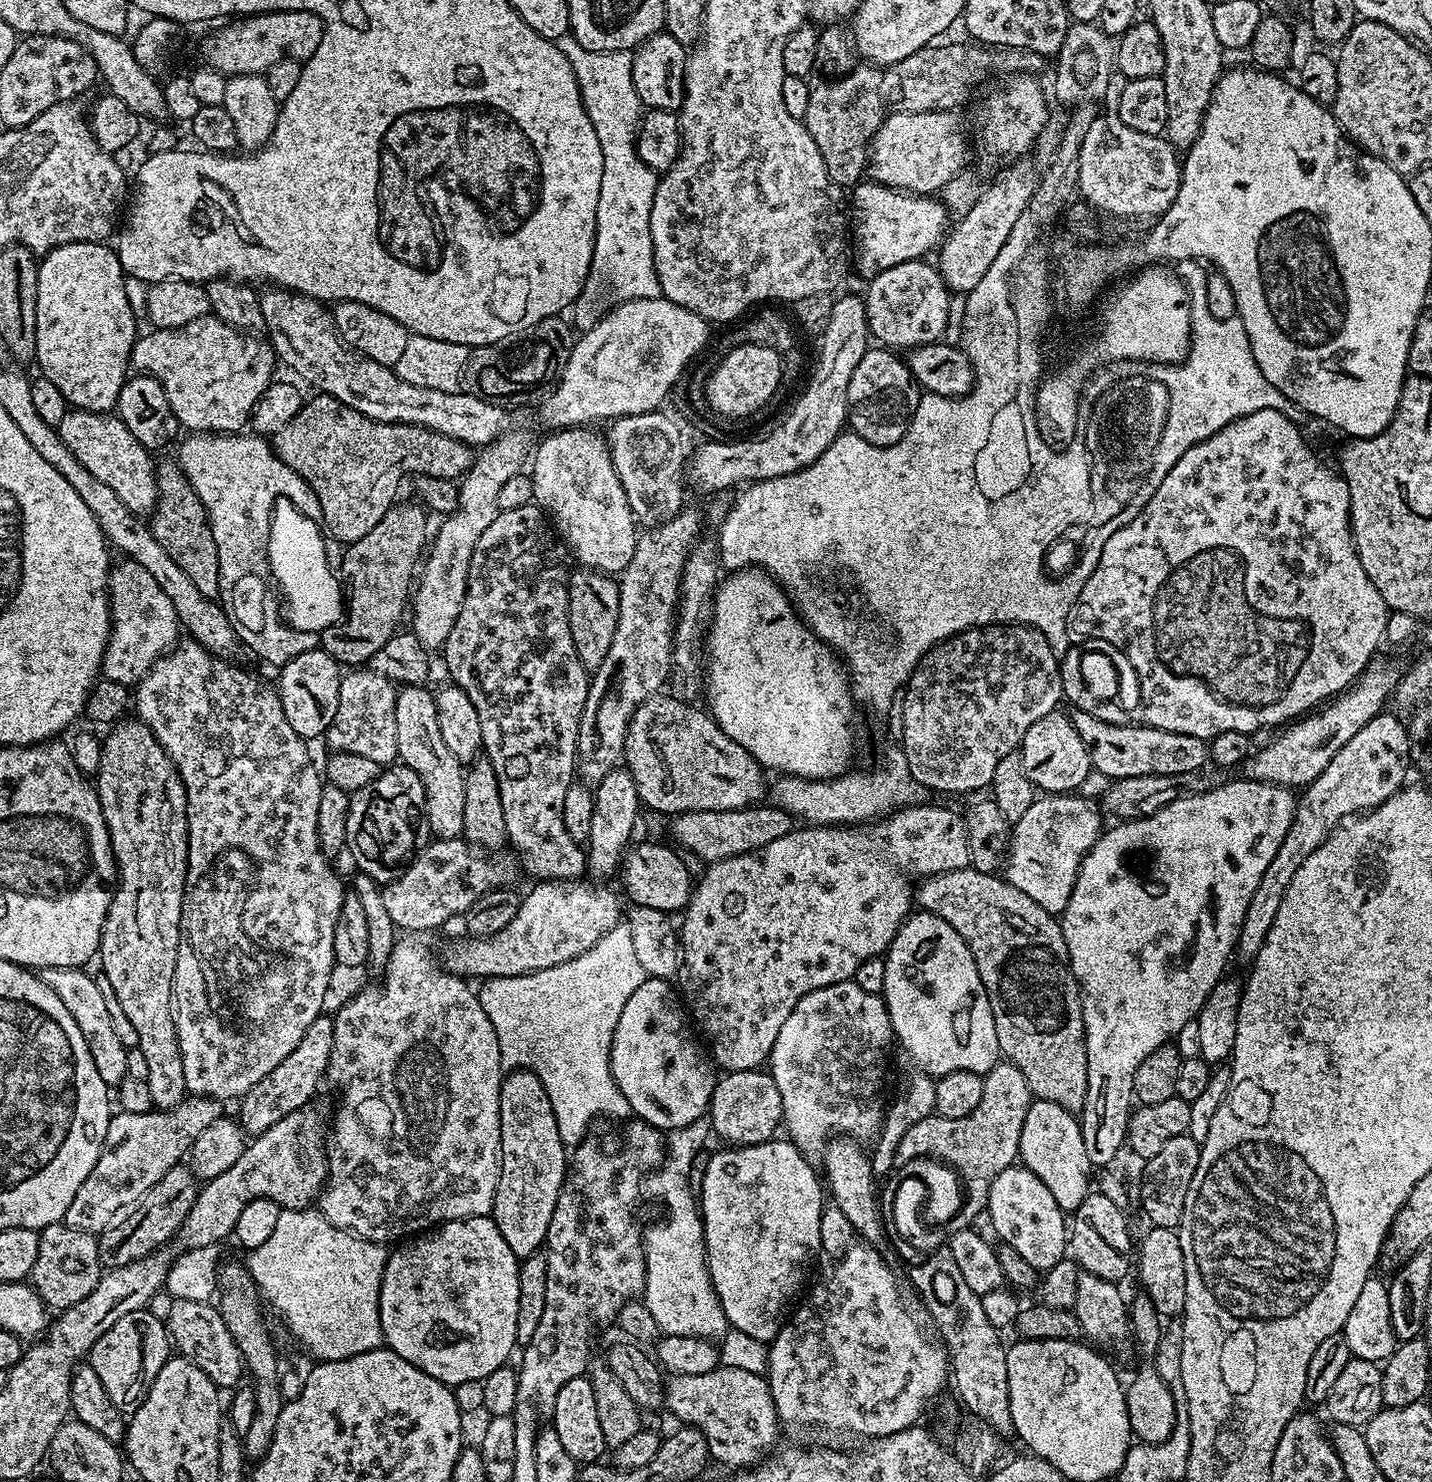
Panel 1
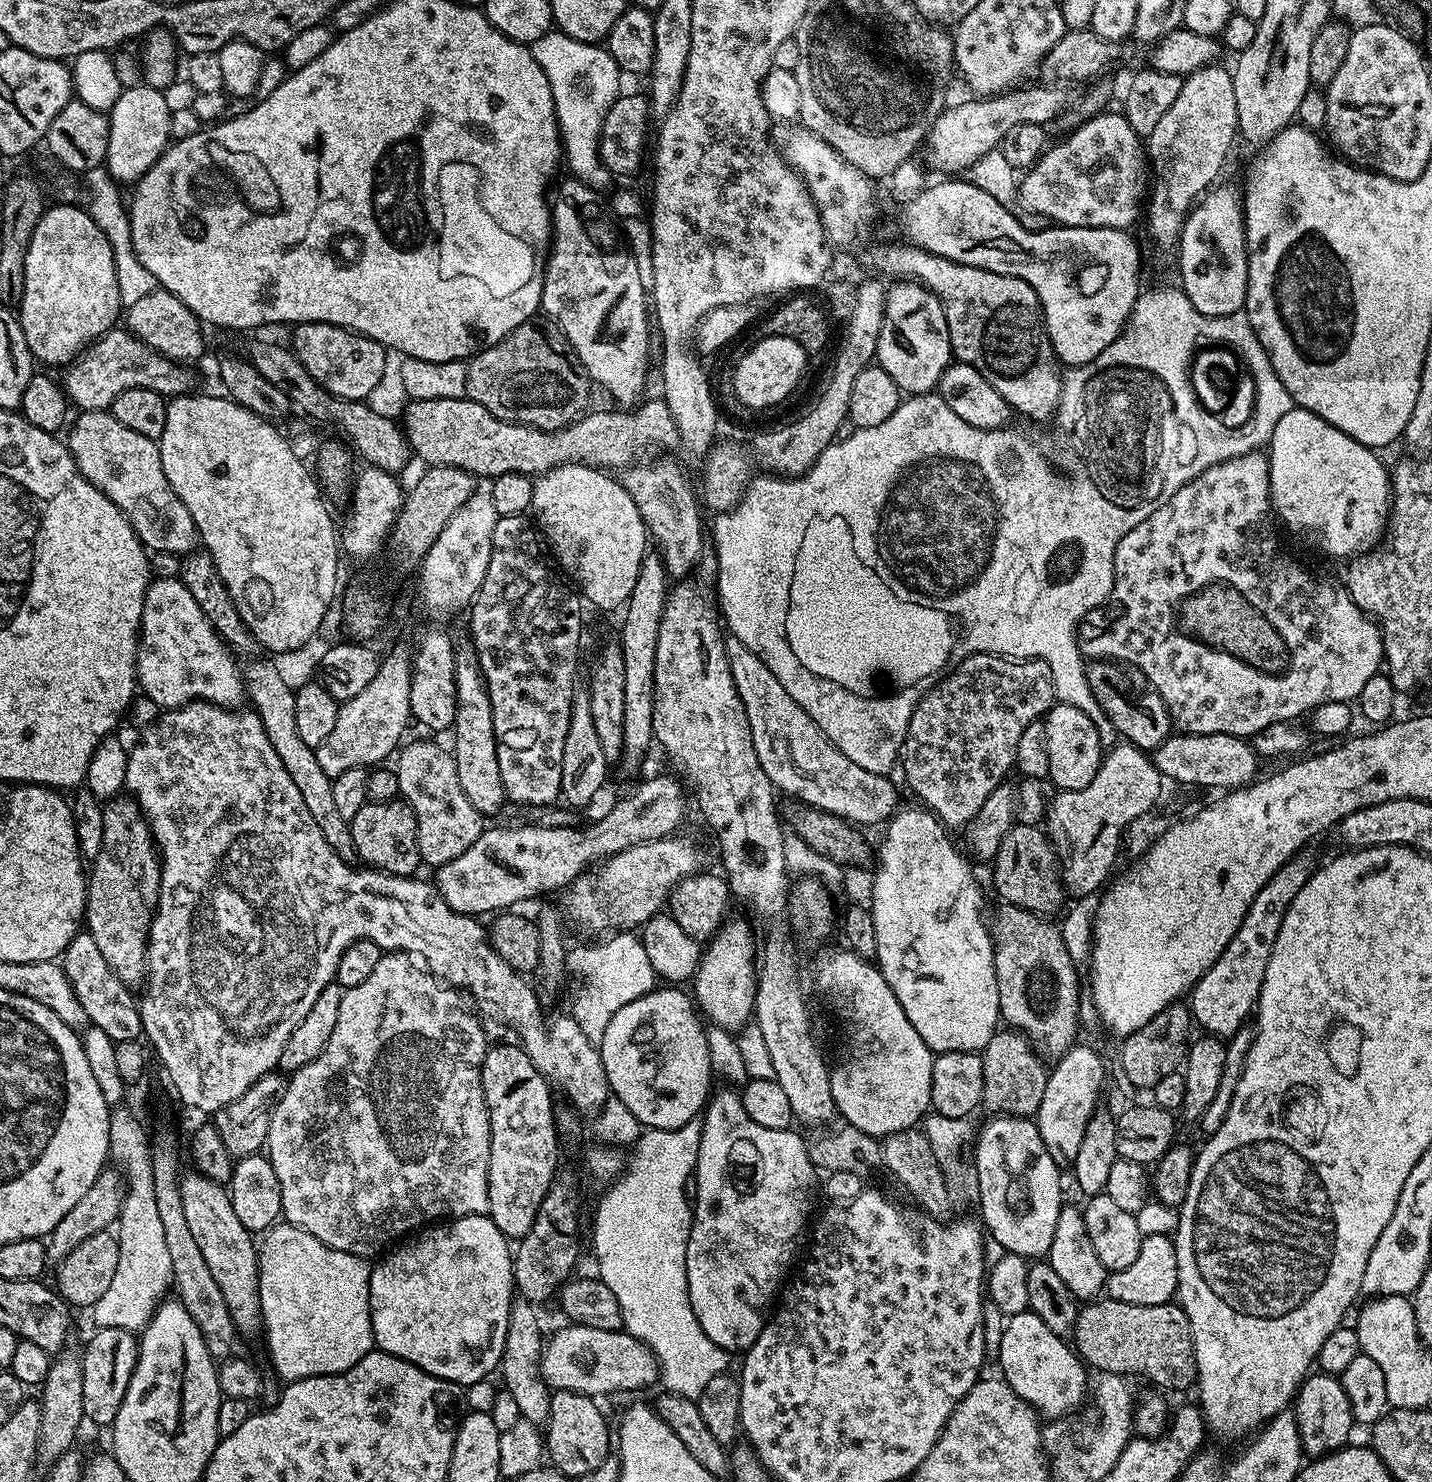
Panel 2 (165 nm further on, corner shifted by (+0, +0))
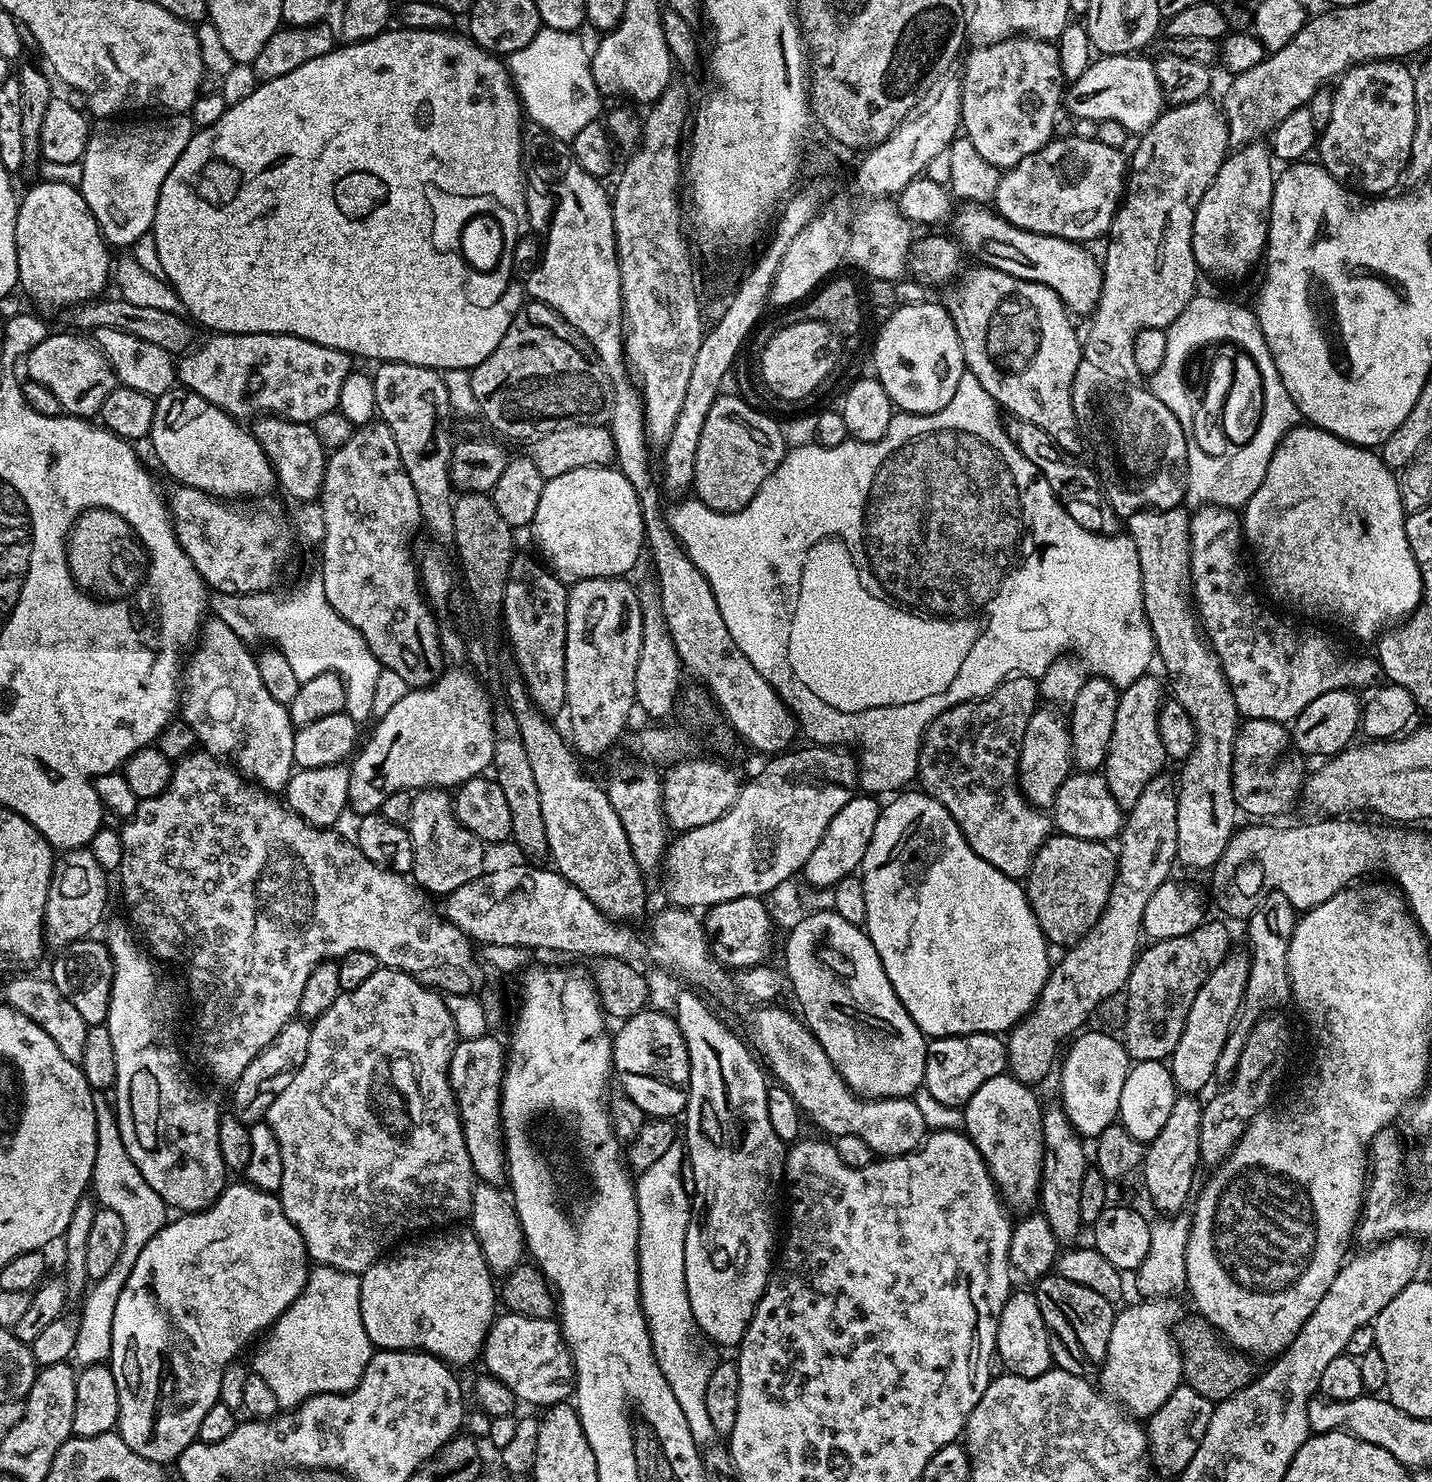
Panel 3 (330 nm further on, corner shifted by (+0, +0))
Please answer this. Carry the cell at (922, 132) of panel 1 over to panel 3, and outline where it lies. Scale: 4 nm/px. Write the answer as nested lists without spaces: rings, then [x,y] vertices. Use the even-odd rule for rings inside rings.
[[[1144,54],[1131,55],[1101,55],[1093,59],[1092,64],[1082,74],[1082,78],[1071,81],[1066,88],[1066,108],[1069,108],[1080,120],[1109,120],[1112,124],[1121,124],[1128,132],[1142,134],[1165,111],[1164,92],[1156,77],[1156,65]]]

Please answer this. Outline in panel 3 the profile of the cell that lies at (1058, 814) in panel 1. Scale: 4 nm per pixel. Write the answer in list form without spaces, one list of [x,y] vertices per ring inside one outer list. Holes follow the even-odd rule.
[[[1143,676],[1123,688],[1118,698],[1118,714],[1114,714],[1114,734],[1110,734],[1110,750],[1104,759],[1102,775],[1110,786],[1110,794],[1125,810],[1132,808],[1149,782],[1165,771],[1166,757],[1158,734],[1158,713],[1166,699],[1166,688],[1157,676]]]

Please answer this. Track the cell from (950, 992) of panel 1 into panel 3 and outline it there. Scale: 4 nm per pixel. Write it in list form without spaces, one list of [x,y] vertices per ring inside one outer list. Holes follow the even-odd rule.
[[[904,790],[893,795],[889,799],[892,801],[881,807],[878,826],[874,826],[870,846],[866,846],[866,858],[858,869],[858,875],[864,881],[866,890],[866,918],[863,927],[870,942],[874,942],[874,950],[878,950],[878,958],[886,970],[886,978],[890,978],[890,986],[894,986],[902,1006],[906,1006],[910,1018],[914,1018],[917,1026],[924,1031],[925,1037],[965,1036],[979,1032],[1007,1033],[1032,1011],[1036,1000],[1042,994],[1042,986],[1046,986],[1050,971],[1050,945],[1038,926],[1038,918],[1034,918],[1034,910],[1030,910],[1025,885],[1019,879],[1002,874],[1002,870],[990,866],[990,862],[978,858],[978,854],[970,850],[962,830],[954,822],[954,818],[950,818],[942,802],[938,802],[922,790],[908,791],[912,790]]]

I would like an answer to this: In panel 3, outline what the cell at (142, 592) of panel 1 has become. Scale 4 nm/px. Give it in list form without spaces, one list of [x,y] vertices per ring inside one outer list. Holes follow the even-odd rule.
[[[215,618],[205,619],[198,633],[198,646],[191,649],[182,668],[182,718],[190,730],[194,730],[203,751],[231,764],[241,776],[259,784],[264,791],[280,794],[288,787],[288,779],[294,771],[296,728],[288,717],[287,707],[274,702],[266,686],[262,686],[256,656],[248,651],[249,645],[240,640],[225,622]]]

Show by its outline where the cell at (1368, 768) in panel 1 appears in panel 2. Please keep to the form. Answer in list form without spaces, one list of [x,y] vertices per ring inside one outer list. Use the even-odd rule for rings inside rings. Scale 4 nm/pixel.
[[[1297,854],[1286,861],[1258,890],[1258,894],[1250,901],[1250,910],[1246,910],[1246,918],[1242,918],[1242,926],[1238,926],[1238,934],[1222,950],[1218,962],[1202,974],[1202,978],[1192,987],[1190,993],[1190,1015],[1197,1025],[1200,1024],[1205,1033],[1217,1038],[1231,1038],[1235,1032],[1245,1027],[1244,1020],[1253,1015],[1256,1000],[1262,990],[1262,978],[1266,974],[1266,962],[1270,962],[1270,950],[1274,950],[1274,942],[1278,942],[1278,930],[1282,930],[1282,918],[1286,918],[1286,910],[1290,910],[1290,902],[1294,902],[1298,890],[1306,886],[1312,877],[1314,863],[1305,854]]]

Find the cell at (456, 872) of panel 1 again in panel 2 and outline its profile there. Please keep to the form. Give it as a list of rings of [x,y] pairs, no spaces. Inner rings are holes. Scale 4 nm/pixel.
[[[652,776],[644,780],[629,796],[624,796],[597,824],[584,828],[541,828],[539,824],[521,823],[521,828],[485,827],[484,833],[466,850],[466,854],[458,854],[450,862],[439,865],[435,869],[434,883],[440,896],[454,910],[467,916],[483,917],[483,912],[499,913],[501,910],[520,906],[523,900],[536,896],[539,892],[552,892],[555,888],[567,889],[572,881],[584,875],[589,866],[603,861],[609,856],[617,856],[622,850],[630,850],[630,846],[638,846],[642,842],[662,840],[673,835],[672,832],[684,820],[684,788],[672,776]]]

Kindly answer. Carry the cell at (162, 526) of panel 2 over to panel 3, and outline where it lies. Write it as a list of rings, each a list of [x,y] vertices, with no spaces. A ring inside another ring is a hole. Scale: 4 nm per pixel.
[[[176,484],[173,492],[166,496],[169,513],[172,517],[172,529],[194,570],[204,580],[211,591],[224,591],[232,595],[248,595],[251,592],[267,592],[275,589],[276,579],[284,568],[284,563],[292,556],[292,547],[296,544],[296,536],[292,533],[292,524],[288,516],[276,504],[260,502],[257,508],[243,512],[240,508],[231,508],[231,503],[206,494],[197,488],[185,484]]]

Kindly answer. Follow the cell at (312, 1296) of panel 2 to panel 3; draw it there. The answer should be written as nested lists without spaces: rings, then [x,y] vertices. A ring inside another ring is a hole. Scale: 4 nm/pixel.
[[[325,1264],[313,1267],[308,1273],[308,1281],[302,1294],[272,1323],[259,1344],[256,1357],[250,1360],[251,1371],[269,1384],[270,1391],[278,1398],[281,1409],[297,1408],[303,1400],[318,1394],[338,1394],[354,1390],[362,1374],[366,1374],[366,1366],[374,1351],[374,1346],[366,1334],[366,1326],[362,1326],[359,1275]]]

